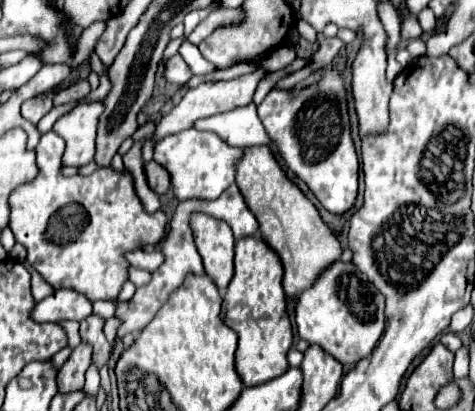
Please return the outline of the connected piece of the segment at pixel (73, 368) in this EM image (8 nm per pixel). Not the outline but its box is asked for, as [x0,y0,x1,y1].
[57,344,91,394]

